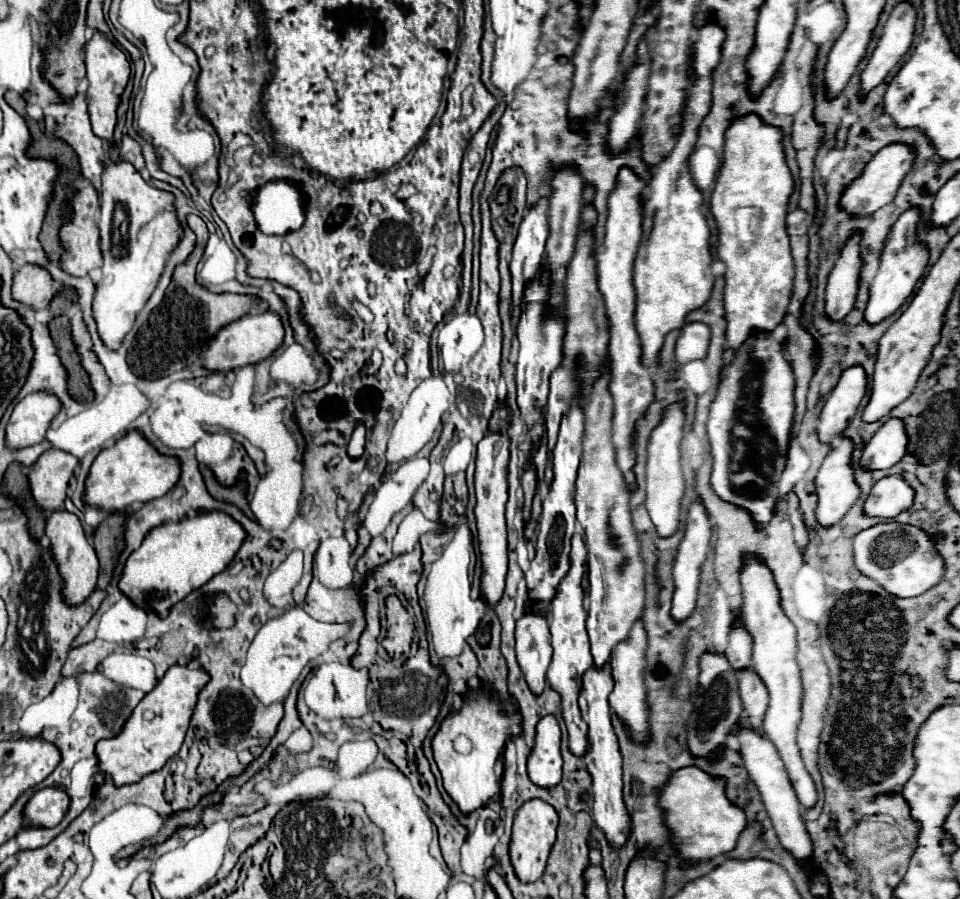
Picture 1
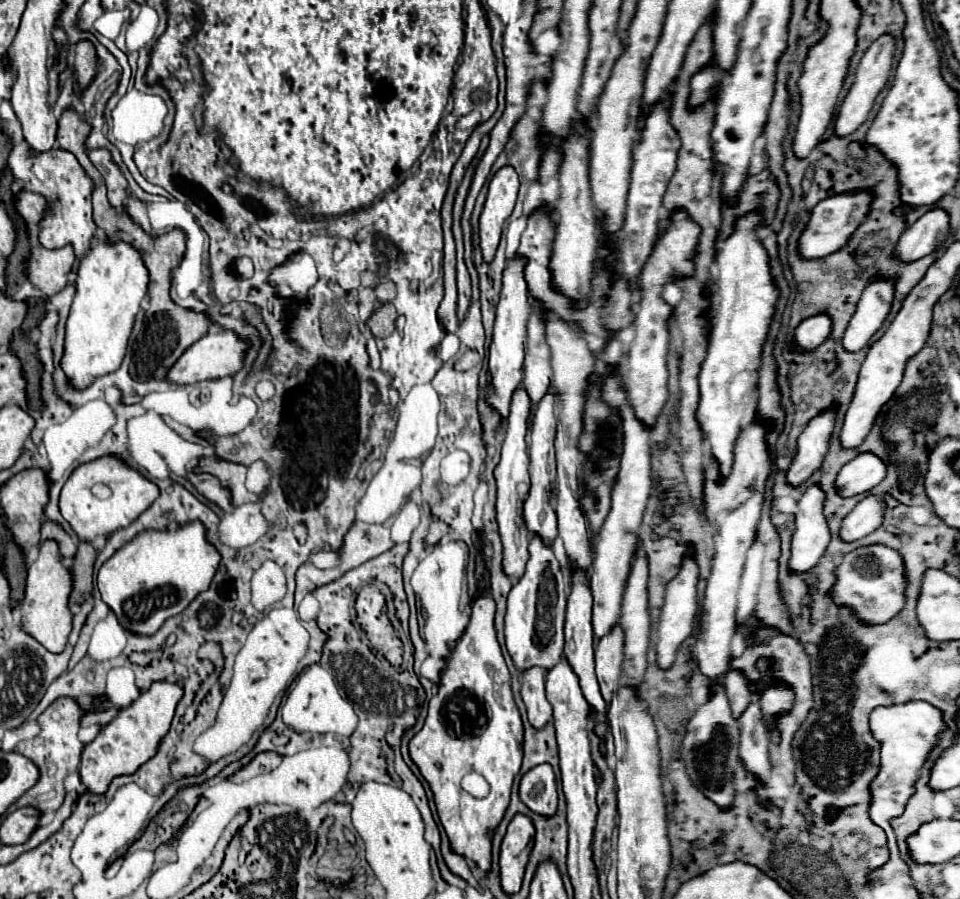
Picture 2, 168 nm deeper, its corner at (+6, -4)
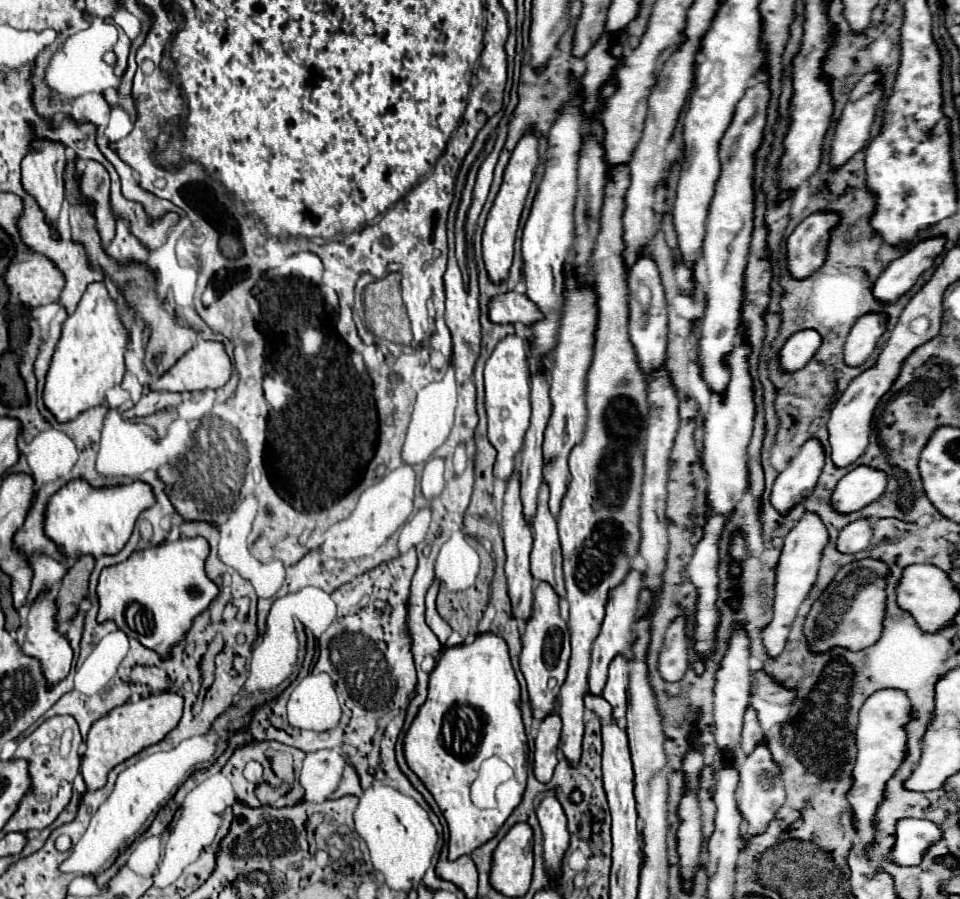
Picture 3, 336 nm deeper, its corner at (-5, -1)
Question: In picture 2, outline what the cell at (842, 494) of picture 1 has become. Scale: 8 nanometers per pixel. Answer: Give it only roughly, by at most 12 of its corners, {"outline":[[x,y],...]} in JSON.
{"outline":[[809,486],[799,500],[789,570],[815,568],[831,536],[825,494]]}

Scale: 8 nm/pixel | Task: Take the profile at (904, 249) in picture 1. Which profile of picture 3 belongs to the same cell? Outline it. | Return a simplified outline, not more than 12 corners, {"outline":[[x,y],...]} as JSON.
{"outline":[[866,313],[852,327],[846,365],[862,365],[886,331],[886,313]]}

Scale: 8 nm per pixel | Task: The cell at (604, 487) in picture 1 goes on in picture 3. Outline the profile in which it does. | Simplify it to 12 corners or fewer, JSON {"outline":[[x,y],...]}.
{"outline":[[616,655],[608,667],[604,699],[614,717],[626,717],[628,659]]}

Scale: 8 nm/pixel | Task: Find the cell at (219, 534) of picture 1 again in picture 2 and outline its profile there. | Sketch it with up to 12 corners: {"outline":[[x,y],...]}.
{"outline":[[201,522],[145,530],[101,566],[125,630],[151,636],[209,588]]}

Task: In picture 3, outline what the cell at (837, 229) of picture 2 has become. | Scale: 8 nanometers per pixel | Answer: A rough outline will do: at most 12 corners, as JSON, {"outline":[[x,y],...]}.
{"outline":[[816,211],[788,237],[794,277],[812,275],[828,257],[840,213]]}

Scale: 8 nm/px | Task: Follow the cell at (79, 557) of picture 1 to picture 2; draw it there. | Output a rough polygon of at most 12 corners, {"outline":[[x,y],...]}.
{"outline":[[53,540],[27,570],[21,628],[49,652],[71,632],[73,580]]}

